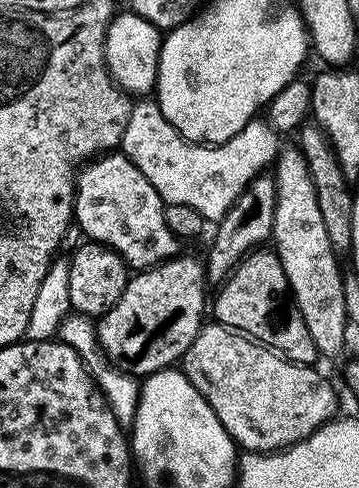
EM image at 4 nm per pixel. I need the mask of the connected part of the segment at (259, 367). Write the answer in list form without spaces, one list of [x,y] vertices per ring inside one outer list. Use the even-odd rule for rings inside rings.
[[[218,323],[204,324],[197,339],[189,343],[189,351],[181,359],[183,374],[197,387],[197,391],[213,407],[217,419],[229,431],[240,450],[249,453],[274,453],[304,441],[327,421],[336,416],[335,389],[318,373],[318,368],[298,365],[279,356],[273,349],[260,345],[234,329]]]

